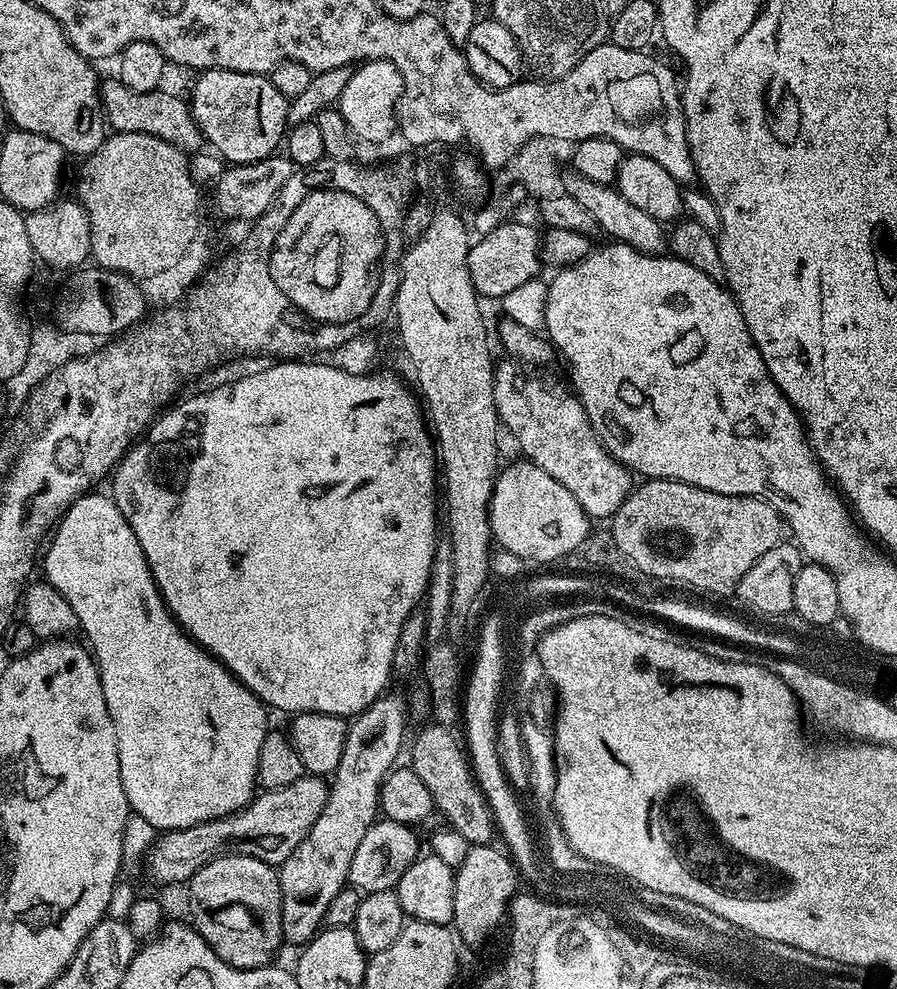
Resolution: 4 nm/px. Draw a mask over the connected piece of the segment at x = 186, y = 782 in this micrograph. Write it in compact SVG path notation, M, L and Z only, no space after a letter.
M85 494L77 498L68 508L68 512L60 519L50 536L50 543L42 556L43 575L48 582L55 585L56 589L70 602L70 606L76 615L79 631L88 635L87 647L90 649L96 668L100 672L102 682L102 694L106 698L106 710L110 710L110 722L114 722L114 734L118 738L118 762L122 774L122 786L126 790L128 807L133 813L146 822L153 824L157 830L171 830L174 828L189 828L202 822L221 820L223 816L234 816L237 812L243 812L246 805L252 803L258 792L258 754L262 750L262 742L270 730L268 724L269 709L247 688L230 669L209 654L208 651L197 644L174 619L171 610L164 603L164 596L160 593L160 587L156 579L152 577L152 571L148 565L146 554L142 554L142 546L122 510L113 502L111 495L96 496L97 494Z

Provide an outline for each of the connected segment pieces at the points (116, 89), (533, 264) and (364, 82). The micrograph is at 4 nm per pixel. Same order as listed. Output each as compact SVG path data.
M105 79L100 86L100 104L104 108L107 127L112 132L137 132L150 134L154 138L162 138L170 146L180 149L185 154L199 153L206 141L196 119L192 117L189 101L172 92L157 90L155 92L139 92L130 90L120 83L119 79Z
M508 220L481 235L478 242L469 247L465 262L472 278L472 288L479 297L501 299L539 275L538 270L542 268L540 234L535 230L531 224Z
M369 60L353 71L346 90L338 101L338 113L345 129L352 131L360 140L385 143L395 133L396 107L404 92L401 71L389 60Z

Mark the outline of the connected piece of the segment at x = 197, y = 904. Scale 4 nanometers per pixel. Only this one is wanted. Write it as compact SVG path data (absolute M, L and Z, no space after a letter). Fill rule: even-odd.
M221 854L202 870L192 875L186 885L190 923L202 939L209 944L232 968L262 968L273 963L272 955L282 948L282 914L280 913L280 877L277 869L258 858Z

